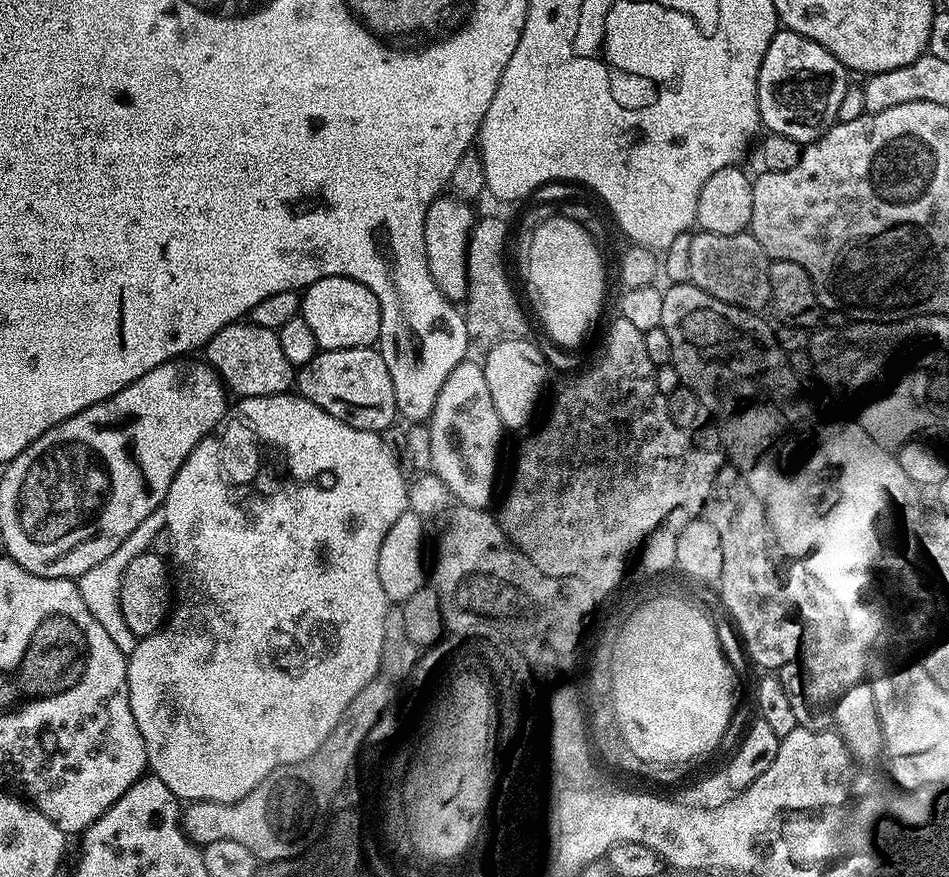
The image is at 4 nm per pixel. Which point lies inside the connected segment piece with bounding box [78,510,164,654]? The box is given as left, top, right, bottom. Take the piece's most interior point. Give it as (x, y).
(99, 587)

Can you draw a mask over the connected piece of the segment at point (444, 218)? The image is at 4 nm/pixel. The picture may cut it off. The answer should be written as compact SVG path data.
M441 194L432 201L424 219L424 250L428 269L438 290L450 301L460 302L467 295L465 274L465 251L468 248L468 234L472 231L473 205L452 194Z

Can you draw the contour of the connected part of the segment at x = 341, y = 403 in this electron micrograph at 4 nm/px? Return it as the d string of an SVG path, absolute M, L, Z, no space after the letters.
M375 347L347 348L346 350L320 350L314 358L299 365L294 376L294 388L314 406L326 410L334 418L354 426L358 430L381 433L393 427L397 419L394 384L390 382L390 370L382 362Z

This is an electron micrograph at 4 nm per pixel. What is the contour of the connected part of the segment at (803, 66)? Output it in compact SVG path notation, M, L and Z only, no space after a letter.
M777 31L758 70L756 97L761 125L768 132L794 138L802 146L815 140L829 123L828 115L843 102L848 92L848 76L849 69L826 46L797 32Z

